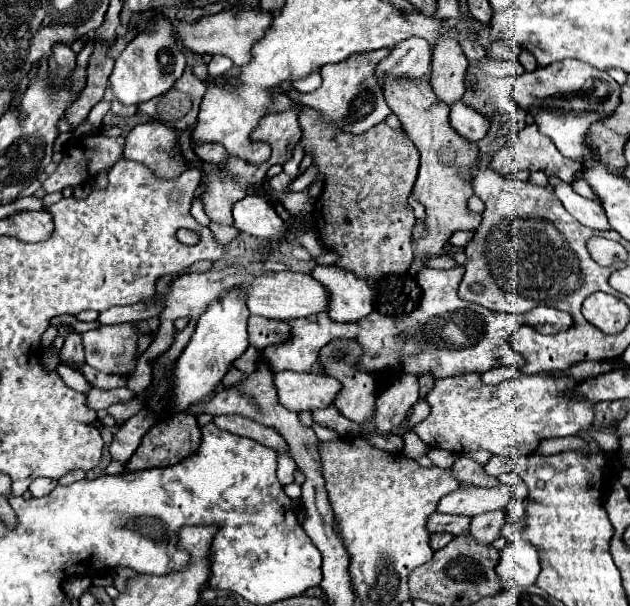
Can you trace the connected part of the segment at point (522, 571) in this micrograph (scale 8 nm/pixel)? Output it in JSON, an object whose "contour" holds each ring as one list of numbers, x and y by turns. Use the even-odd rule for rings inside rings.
{"contour":[[521,539,509,543,501,551,501,561,497,565,497,573,503,579,503,587,513,589,513,587,533,585,541,571,539,553,541,549,531,541]]}

